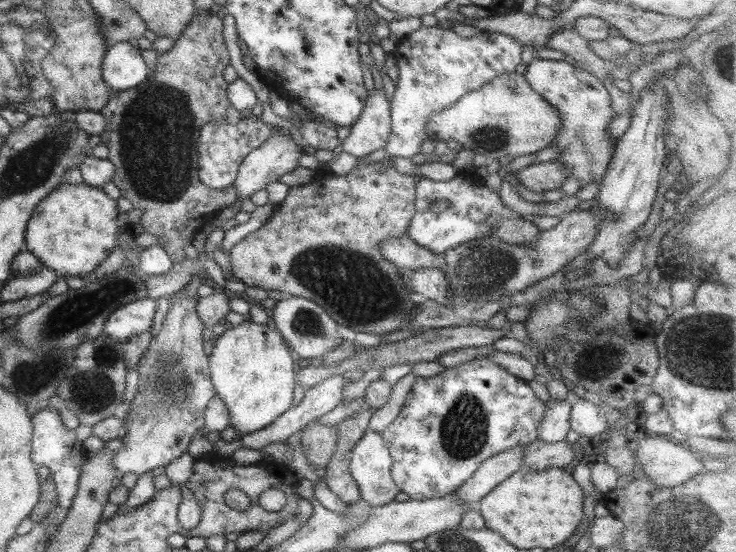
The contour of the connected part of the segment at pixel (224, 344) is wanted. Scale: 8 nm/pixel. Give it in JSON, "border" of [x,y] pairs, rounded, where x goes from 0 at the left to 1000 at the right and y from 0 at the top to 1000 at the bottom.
{"border":[[[340,580],[306,596],[300,607],[291,611],[291,627],[283,647],[285,690],[311,754],[310,772],[319,777],[325,793],[356,779],[398,734],[402,663],[390,630],[376,598]]]}

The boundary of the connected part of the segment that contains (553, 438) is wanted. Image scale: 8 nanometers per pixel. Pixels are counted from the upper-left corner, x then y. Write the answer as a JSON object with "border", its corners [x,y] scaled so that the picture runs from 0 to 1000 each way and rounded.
{"border":[[[746,725],[739,732],[739,746],[728,777],[728,797],[743,804],[768,797],[773,783],[774,734],[768,726]]]}

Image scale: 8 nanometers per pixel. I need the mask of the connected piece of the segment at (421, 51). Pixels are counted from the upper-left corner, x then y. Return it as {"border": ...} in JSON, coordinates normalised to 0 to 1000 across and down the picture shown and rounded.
{"border":[[[572,47],[550,63],[542,87],[533,89],[541,138],[530,178],[531,237],[522,264],[523,275],[556,288],[569,277],[580,214],[673,139],[698,130],[700,120],[708,112],[708,92],[709,83],[700,71],[673,56],[652,56],[635,69],[620,63],[613,51]]]}

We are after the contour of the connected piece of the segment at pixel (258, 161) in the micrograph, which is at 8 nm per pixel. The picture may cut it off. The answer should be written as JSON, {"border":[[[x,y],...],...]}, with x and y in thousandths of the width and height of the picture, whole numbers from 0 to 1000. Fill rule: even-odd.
{"border":[[[372,230],[371,243],[352,268],[338,274],[338,279],[330,286],[325,299],[319,326],[314,333],[325,364],[340,357],[352,344],[360,342],[365,330],[376,328],[376,321],[382,319],[382,315],[395,312],[395,308],[406,301],[405,288],[412,277],[412,266],[405,268],[402,264],[394,241],[385,246],[382,232]]]}

